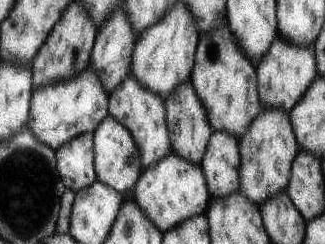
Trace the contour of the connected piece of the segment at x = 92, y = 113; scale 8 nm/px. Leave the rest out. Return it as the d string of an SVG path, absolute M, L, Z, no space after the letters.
M88 63L88 67L74 79L44 85L33 91L27 124L40 143L58 151L58 147L68 143L70 139L94 132L102 120L108 116L108 107L109 95L96 69L92 69Z

